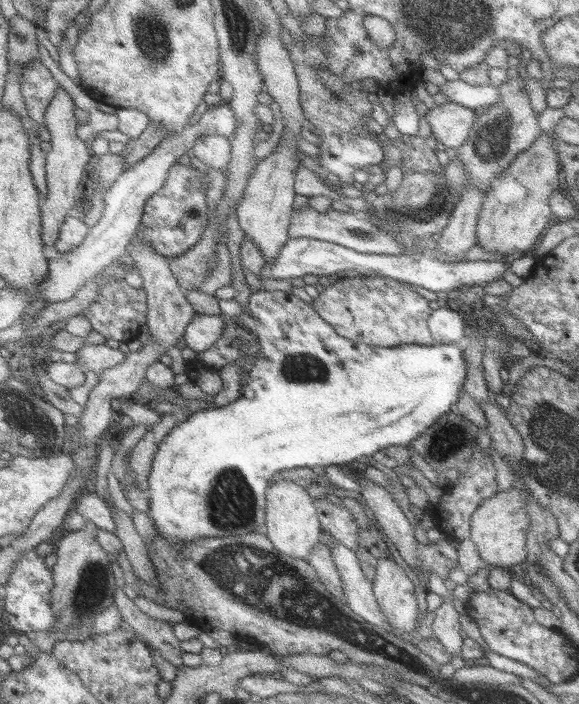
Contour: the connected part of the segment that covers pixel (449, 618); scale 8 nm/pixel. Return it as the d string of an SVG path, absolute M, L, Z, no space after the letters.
M442 597L443 603L433 611L435 616L431 622L432 638L434 638L451 655L460 653L462 639L459 635L460 626L457 621L459 614L453 609L449 600Z

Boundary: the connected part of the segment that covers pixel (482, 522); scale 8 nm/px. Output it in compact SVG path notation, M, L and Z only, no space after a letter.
M511 486L509 490L497 492L493 497L482 501L471 513L467 536L475 545L483 565L505 569L524 562L526 530L530 521L525 512L525 502L527 499L521 492L516 490L515 486Z

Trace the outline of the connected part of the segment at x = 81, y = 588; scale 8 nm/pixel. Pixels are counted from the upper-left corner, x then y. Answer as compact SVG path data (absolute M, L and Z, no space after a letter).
M89 521L76 531L63 536L53 552L57 559L50 568L52 587L50 590L50 605L56 614L56 625L51 632L27 633L27 638L40 652L51 652L55 642L63 639L83 641L90 634L92 618L101 609L110 607L114 601L114 590L117 588L111 572L111 561L106 552L95 540L98 528Z

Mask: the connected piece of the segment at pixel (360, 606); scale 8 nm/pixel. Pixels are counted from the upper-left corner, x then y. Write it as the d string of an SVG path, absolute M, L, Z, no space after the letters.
M333 537L330 538L327 547L330 550L333 564L340 578L344 603L347 608L365 622L381 627L392 634L390 625L386 624L386 620L384 620L374 599L372 582L365 578L360 569L356 553L345 548Z

